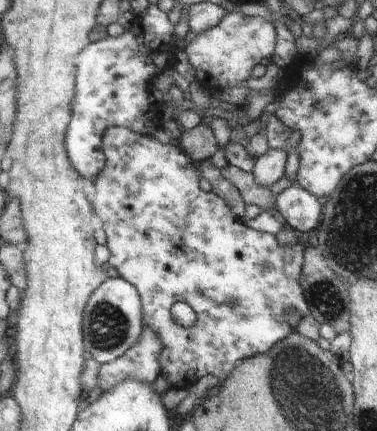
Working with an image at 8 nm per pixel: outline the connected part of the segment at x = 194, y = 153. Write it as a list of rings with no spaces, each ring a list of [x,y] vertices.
[[[200,123],[191,130],[183,129],[177,142],[196,163],[208,161],[221,150],[220,139],[216,139],[216,127],[212,127],[212,123]]]

